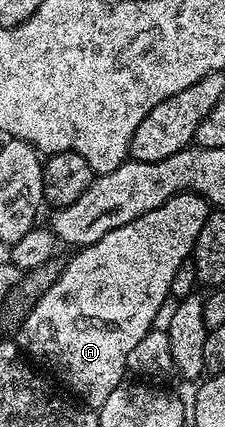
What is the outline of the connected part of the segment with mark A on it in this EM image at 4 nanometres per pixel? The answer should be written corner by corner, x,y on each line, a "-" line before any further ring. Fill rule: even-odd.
182,192
173,198
169,198
169,202
165,202
161,206
157,206
157,210
149,210
149,214
141,214
141,218
137,218
133,222
129,222
125,226
117,226
117,230
109,230
109,234
105,234
105,238
101,238
92,244
82,245
78,249
79,252
72,258
68,264
64,263
59,269
59,277
57,282
53,282
53,286
49,286
49,290
45,290
45,294
41,294
39,299
30,305
31,308
27,312
27,317
23,320
23,325
19,328
19,336
17,335
17,343
24,353
32,361
40,360
43,364
51,367
51,372
55,376
63,379
63,384
72,392
72,397
78,398
86,407
92,410
98,410
105,398
109,398
109,394
113,394
113,390
118,384
124,383
125,377
128,375
127,359
129,353
132,352
133,346
137,346
137,342
141,342
141,338
145,338
145,334
152,331
152,324
156,317
157,310
161,307
161,302
171,295
170,283
178,268
189,260
191,252
195,248
197,242
197,234
201,234
201,226
205,226
205,218
209,211
209,205
197,194
192,192

